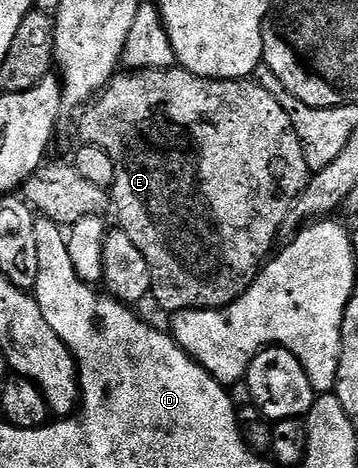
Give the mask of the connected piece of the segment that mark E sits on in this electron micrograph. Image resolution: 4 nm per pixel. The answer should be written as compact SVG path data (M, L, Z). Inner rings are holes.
M175 67L172 69L140 69L134 72L119 72L113 79L106 84L105 89L98 94L97 98L85 106L81 110L82 118L78 121L78 133L82 136L83 142L91 145L98 145L104 151L108 151L108 155L112 155L112 163L116 167L116 179L112 186L112 213L118 216L116 222L117 228L124 231L124 235L128 235L128 239L132 239L133 245L139 249L140 255L144 255L144 260L148 262L148 271L150 272L150 297L160 308L166 312L166 315L173 315L180 311L188 311L189 309L223 309L225 305L230 305L236 299L240 299L244 295L244 291L248 291L248 287L253 283L255 277L258 276L264 262L271 256L272 248L270 244L279 240L278 232L284 223L284 219L288 215L288 211L292 207L292 203L300 192L300 187L310 182L312 171L306 162L306 156L302 150L302 140L298 137L296 127L292 123L292 119L288 115L288 111L284 111L284 107L280 107L280 103L276 103L276 99L272 95L268 95L268 91L264 91L264 87L260 87L257 81L253 79L243 79L241 81L212 81L209 77L201 77L200 75L192 75L186 69Z

